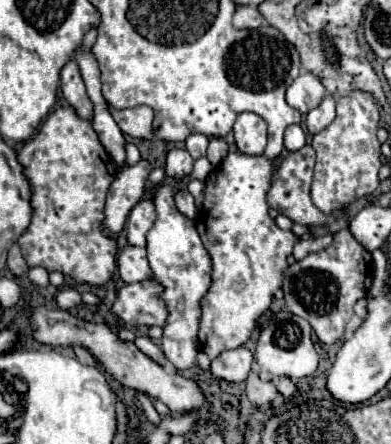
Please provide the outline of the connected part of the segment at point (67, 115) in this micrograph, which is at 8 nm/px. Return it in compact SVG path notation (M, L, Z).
M71 106L55 108L43 122L43 126L37 130L37 134L27 140L25 146L19 150L19 162L23 164L25 176L29 178L33 188L33 218L25 234L17 240L23 258L27 260L27 266L43 266L47 272L59 270L71 276L75 282L103 286L113 276L117 254L117 242L103 232L105 196L109 184L113 182L115 164L101 146L91 122L77 118Z

